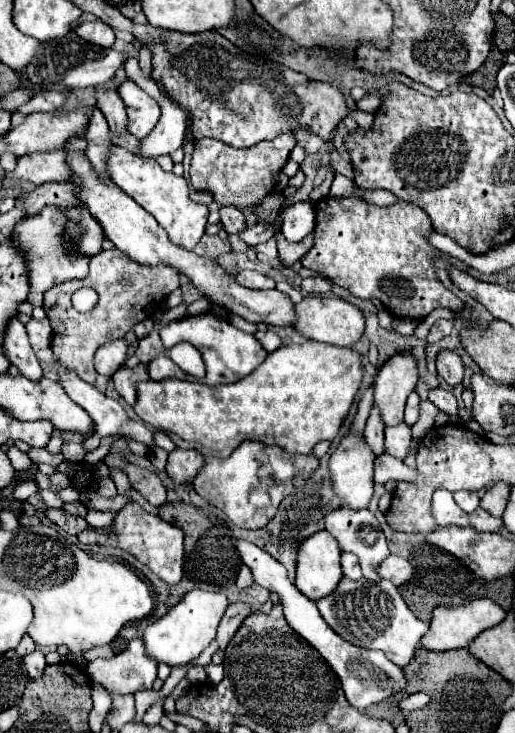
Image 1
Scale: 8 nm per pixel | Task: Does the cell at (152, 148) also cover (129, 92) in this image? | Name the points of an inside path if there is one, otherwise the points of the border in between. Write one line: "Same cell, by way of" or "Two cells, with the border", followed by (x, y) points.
Two cells, with the border (160, 116), (160, 119), (158, 120), (156, 127), (154, 128), (154, 130), (152, 130), (152, 133), (148, 134), (147, 139), (143, 139), (141, 141)

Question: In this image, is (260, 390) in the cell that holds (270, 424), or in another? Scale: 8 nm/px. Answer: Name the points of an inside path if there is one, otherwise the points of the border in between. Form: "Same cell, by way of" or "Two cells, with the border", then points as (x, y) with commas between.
Same cell, by way of (265, 415)

